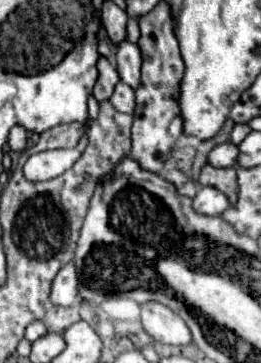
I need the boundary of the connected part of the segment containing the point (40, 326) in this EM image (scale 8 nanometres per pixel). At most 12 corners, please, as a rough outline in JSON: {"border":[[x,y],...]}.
{"border":[[33,321],[25,329],[25,339],[33,343],[47,333],[43,321]]}

